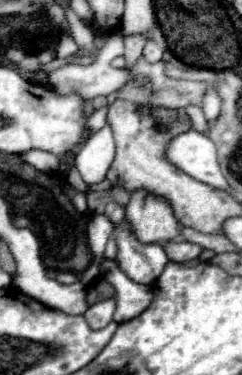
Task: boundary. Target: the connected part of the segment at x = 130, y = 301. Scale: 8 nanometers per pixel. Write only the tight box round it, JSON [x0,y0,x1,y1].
[102,260,152,324]

